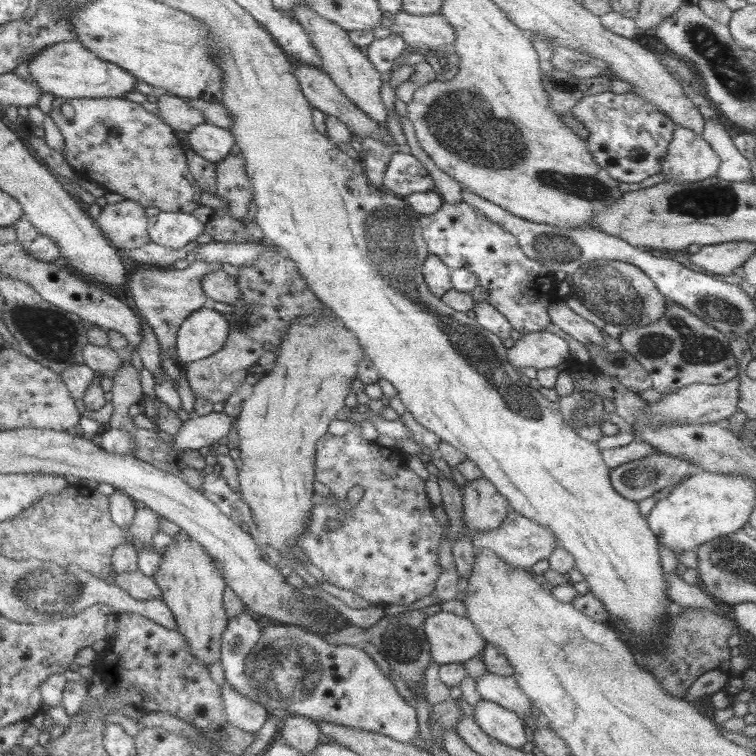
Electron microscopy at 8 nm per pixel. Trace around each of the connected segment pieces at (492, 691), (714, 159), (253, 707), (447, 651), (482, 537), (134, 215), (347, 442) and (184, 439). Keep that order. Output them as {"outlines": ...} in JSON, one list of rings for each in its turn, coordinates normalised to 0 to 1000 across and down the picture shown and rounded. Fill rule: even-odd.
{"outlines":[[[[644,888],[627,899],[638,925],[675,938],[692,952],[696,963],[708,963],[710,948],[704,946],[705,931],[679,894],[661,894]]],[[[892,167],[889,188],[874,214],[880,242],[914,242],[948,233],[954,212],[939,190],[911,169]]],[[[299,899],[290,909],[303,958],[327,970],[340,970],[356,948],[353,938],[317,918]]],[[[582,808],[558,824],[569,851],[571,874],[583,878],[611,877],[638,865],[642,848],[616,816]]],[[[675,675],[664,693],[653,701],[634,701],[623,706],[628,731],[651,729],[676,750],[701,754],[709,743],[722,741],[737,724],[735,708],[728,700],[696,685],[692,680]]],[[[164,263],[153,270],[142,270],[130,284],[128,300],[156,331],[185,328],[196,323],[196,287],[190,274],[176,265]]],[[[467,566],[454,577],[431,573],[418,586],[419,643],[442,656],[447,665],[435,668],[430,664],[414,669],[413,685],[423,688],[418,690],[423,696],[418,698],[413,696],[415,688],[407,689],[405,701],[393,712],[393,722],[397,722],[405,738],[427,757],[430,767],[437,772],[471,783],[495,800],[541,800],[575,780],[575,770],[583,755],[578,741],[587,696],[573,681],[573,675],[581,671],[569,664],[562,648],[563,638],[549,627],[549,622],[540,618],[536,603],[521,593],[508,591],[497,583],[485,583],[479,578],[478,567]],[[468,643],[481,647],[480,656],[472,667],[459,667],[459,657]],[[437,687],[451,694],[442,702],[426,704],[431,701],[431,688]]],[[[280,545],[272,550],[257,549],[247,558],[241,558],[237,573],[230,577],[229,586],[224,585],[226,597],[234,602],[241,595],[263,595],[270,590],[278,590],[282,585],[300,577],[303,569],[307,569],[307,557],[312,557],[296,545]]]]}

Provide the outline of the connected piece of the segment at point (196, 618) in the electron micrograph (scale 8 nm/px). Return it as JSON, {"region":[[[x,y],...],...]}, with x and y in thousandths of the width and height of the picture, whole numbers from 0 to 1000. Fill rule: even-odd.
{"region":[[[238,706],[238,709],[229,710],[229,717],[224,720],[216,730],[214,746],[212,746],[210,753],[205,757],[202,762],[205,771],[213,778],[214,794],[222,800],[222,804],[229,810],[230,820],[233,820],[233,835],[242,839],[245,848],[250,852],[251,862],[267,876],[269,880],[274,884],[278,876],[291,874],[292,873],[292,841],[296,833],[299,833],[303,825],[303,817],[299,812],[299,806],[295,800],[295,783],[298,779],[298,770],[295,762],[288,757],[283,745],[280,745],[280,739],[276,734],[272,733],[269,722],[265,722],[262,717],[254,714],[251,710],[246,709],[246,706]]]}

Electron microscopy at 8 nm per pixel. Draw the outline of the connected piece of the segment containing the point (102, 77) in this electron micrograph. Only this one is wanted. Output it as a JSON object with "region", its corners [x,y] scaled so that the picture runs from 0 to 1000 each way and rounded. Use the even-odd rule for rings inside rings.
{"region":[[[106,54],[67,57],[66,61],[52,66],[38,83],[42,106],[57,119],[83,131],[123,131],[123,130],[164,130],[168,122],[180,119],[181,103],[155,85],[132,79],[123,69],[119,69]]]}

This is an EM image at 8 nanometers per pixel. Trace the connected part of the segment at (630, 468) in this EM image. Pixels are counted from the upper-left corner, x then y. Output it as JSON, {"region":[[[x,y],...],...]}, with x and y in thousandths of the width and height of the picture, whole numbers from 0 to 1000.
{"region":[[[873,598],[865,599],[854,607],[844,607],[833,612],[821,614],[808,620],[806,630],[813,651],[817,651],[817,653],[821,653],[831,661],[844,665],[852,661],[852,659],[860,659],[860,656],[876,649],[878,646],[897,642],[902,634],[910,634],[921,624],[925,624],[925,619],[915,610]]]}

